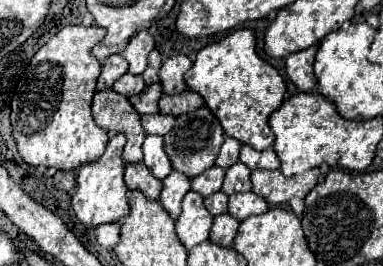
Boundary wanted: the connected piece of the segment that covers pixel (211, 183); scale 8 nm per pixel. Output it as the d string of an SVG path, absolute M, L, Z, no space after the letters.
M213 165L205 173L201 173L201 175L197 175L197 177L191 179L191 189L197 191L197 193L201 193L203 197L207 197L207 195L217 193L221 189L223 177L225 177L225 169Z

